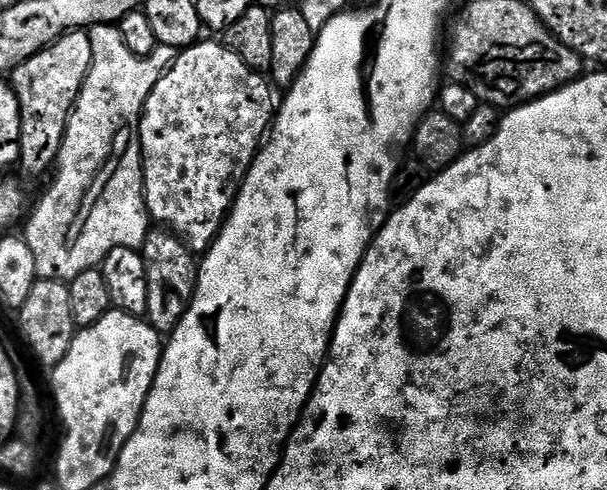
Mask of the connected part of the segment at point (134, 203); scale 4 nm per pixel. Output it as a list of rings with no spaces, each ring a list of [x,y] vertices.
[[[116,24],[95,25],[92,29],[88,30],[88,34],[91,39],[91,67],[89,68],[87,79],[81,88],[81,93],[77,97],[77,106],[74,107],[73,113],[69,116],[67,131],[65,132],[65,138],[61,144],[61,150],[57,156],[55,166],[57,178],[54,179],[53,186],[42,195],[41,202],[34,209],[32,206],[31,212],[27,217],[29,226],[23,230],[24,239],[31,247],[31,252],[35,255],[37,276],[41,279],[56,279],[68,282],[75,275],[79,275],[79,271],[87,271],[88,269],[100,266],[101,262],[105,260],[106,255],[115,247],[140,249],[144,245],[145,237],[151,228],[149,208],[145,205],[145,180],[141,170],[141,112],[145,109],[145,100],[151,95],[155,83],[159,83],[159,79],[165,74],[166,69],[176,61],[178,50],[166,45],[158,45],[153,53],[146,57],[140,57],[128,50],[127,43],[124,42],[120,28]]]

